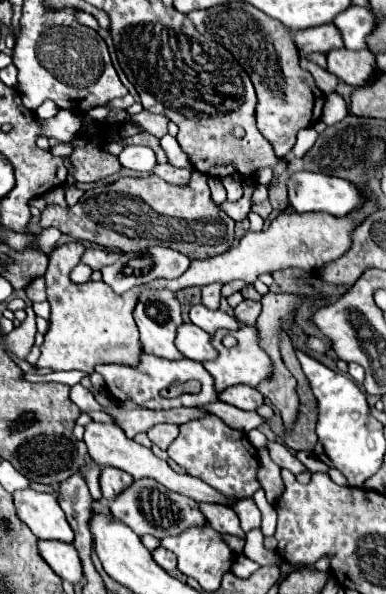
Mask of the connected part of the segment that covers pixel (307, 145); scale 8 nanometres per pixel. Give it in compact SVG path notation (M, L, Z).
M306 127L306 129L298 131L298 139L296 139L296 145L294 145L292 153L294 153L296 157L302 157L308 149L312 149L316 137L318 137L318 133L314 131L314 127Z

